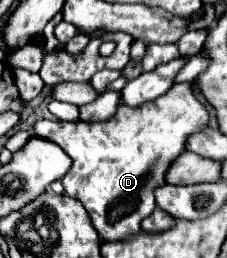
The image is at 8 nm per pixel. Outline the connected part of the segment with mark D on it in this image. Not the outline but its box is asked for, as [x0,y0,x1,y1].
[35,84,209,242]

